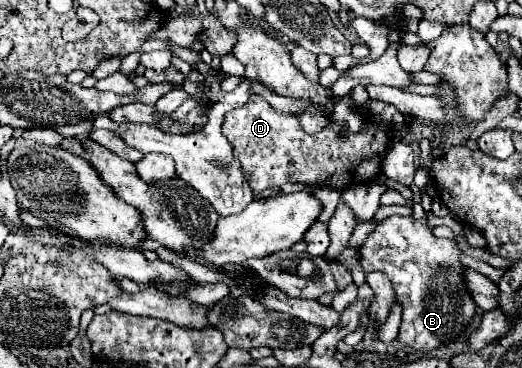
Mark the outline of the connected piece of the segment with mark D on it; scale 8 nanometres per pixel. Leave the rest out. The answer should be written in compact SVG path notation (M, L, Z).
M250 91L250 101L246 105L226 113L222 133L232 143L234 155L242 163L244 171L250 173L250 185L252 185L254 195L260 195L264 189L274 187L274 185L282 187L284 183L304 183L304 185L312 185L312 187L330 187L336 191L344 191L344 189L352 189L356 185L364 185L364 183L370 183L372 179L376 179L376 175L380 173L382 157L386 155L386 151L392 145L392 133L388 127L380 127L376 123L364 121L362 133L354 135L354 133L346 131L344 137L340 137L342 125L346 125L346 123L344 121L328 121L328 125L320 133L308 135L306 131L302 131L302 125L296 119L296 115L284 115L280 111L274 111L264 101L264 97Z

